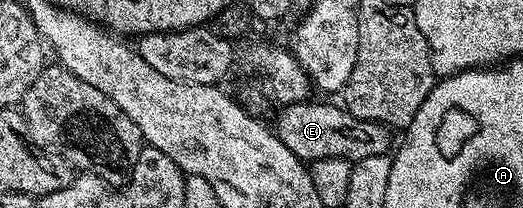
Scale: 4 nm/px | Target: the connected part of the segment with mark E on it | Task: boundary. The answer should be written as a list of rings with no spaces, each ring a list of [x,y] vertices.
[[[305,100],[290,105],[283,105],[278,111],[278,139],[288,147],[295,156],[309,164],[325,158],[345,158],[351,163],[364,160],[364,156],[390,154],[391,131],[378,122],[360,120],[352,116],[341,105],[333,106],[330,102],[312,102]]]

